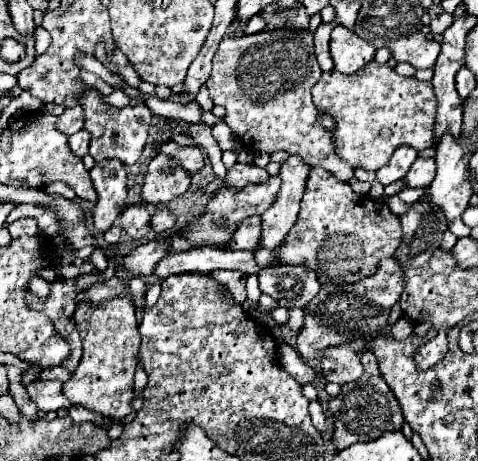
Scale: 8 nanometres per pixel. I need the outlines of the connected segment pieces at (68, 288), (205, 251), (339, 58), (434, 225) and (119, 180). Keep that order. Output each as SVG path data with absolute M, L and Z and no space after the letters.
M58 278L50 284L50 294L46 300L40 300L36 294L32 294L28 290L26 294L26 302L32 310L38 310L38 312L44 312L56 332L66 338L66 342L70 344L70 354L68 358L62 362L68 370L76 370L78 362L80 362L80 356L82 356L82 340L78 336L78 330L76 330L76 324L74 324L74 310L76 310L76 296L80 292L84 292L86 288L78 288L76 286L76 280L64 280L64 278Z
M194 248L188 252L170 254L156 264L154 276L160 280L180 272L212 272L212 270L240 270L242 274L258 274L260 266L252 252L242 250L216 250L216 248Z
M336 26L332 30L330 54L334 60L334 70L342 74L354 74L374 58L376 50L352 30L348 28L344 30L344 26Z
M416 202L408 214L400 216L402 222L402 244L396 250L396 258L402 270L416 268L428 262L432 250L440 246L442 234L448 230L448 220L438 206L432 202Z
M114 158L98 162L90 176L98 194L98 202L92 210L92 222L96 230L106 232L126 206L126 170L124 164Z

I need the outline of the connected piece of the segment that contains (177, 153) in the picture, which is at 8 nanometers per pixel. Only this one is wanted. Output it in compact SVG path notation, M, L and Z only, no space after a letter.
M166 142L160 146L160 152L176 158L188 172L198 172L204 168L204 152L198 146L180 146L176 142Z

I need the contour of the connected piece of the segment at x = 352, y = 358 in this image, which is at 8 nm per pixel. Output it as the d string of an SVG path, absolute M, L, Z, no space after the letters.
M334 346L321 354L318 372L326 382L336 382L342 386L348 382L356 382L364 374L364 368L354 348Z

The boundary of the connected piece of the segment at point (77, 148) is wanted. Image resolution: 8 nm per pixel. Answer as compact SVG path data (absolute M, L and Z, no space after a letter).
M80 130L72 136L68 136L68 146L70 150L78 156L78 158L84 158L88 154L88 146L90 146L90 134L86 130Z

